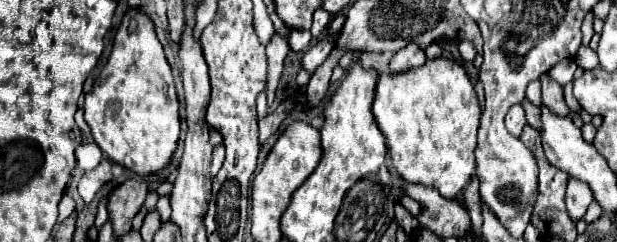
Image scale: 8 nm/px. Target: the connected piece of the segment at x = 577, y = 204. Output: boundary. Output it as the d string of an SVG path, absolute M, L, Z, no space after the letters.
M576 178L568 180L566 208L574 222L578 222L586 214L586 208L590 206L592 200L594 200L594 194L590 194L590 188L586 186L586 182L578 182Z

